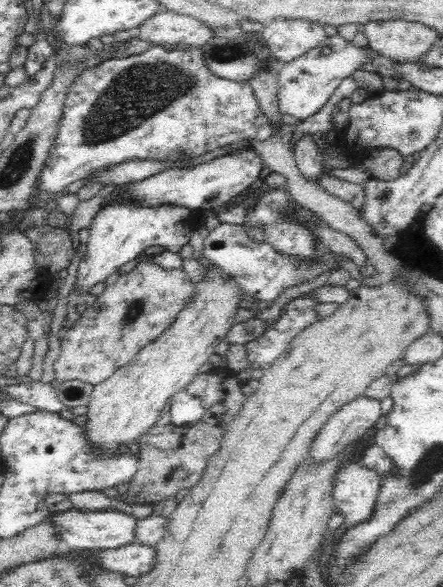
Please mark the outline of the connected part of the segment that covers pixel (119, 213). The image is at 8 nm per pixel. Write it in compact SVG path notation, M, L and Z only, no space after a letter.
M112 203L94 217L90 225L87 253L78 265L76 281L72 291L89 293L90 289L104 282L112 272L120 270L125 263L136 260L152 246L165 247L167 251L179 253L189 243L191 234L199 228L201 211L186 207L135 207L133 203Z

